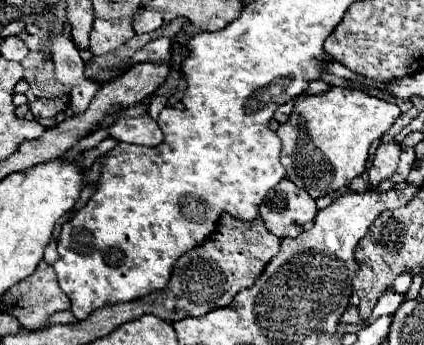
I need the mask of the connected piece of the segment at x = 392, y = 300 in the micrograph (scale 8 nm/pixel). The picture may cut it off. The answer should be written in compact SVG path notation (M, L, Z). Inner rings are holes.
M387 290L387 292L377 300L371 316L363 322L363 326L369 326L369 324L371 324L373 320L377 320L379 316L393 316L395 310L401 306L401 302L403 302L403 296L401 296L401 294L397 294L397 292L393 292L393 290Z

